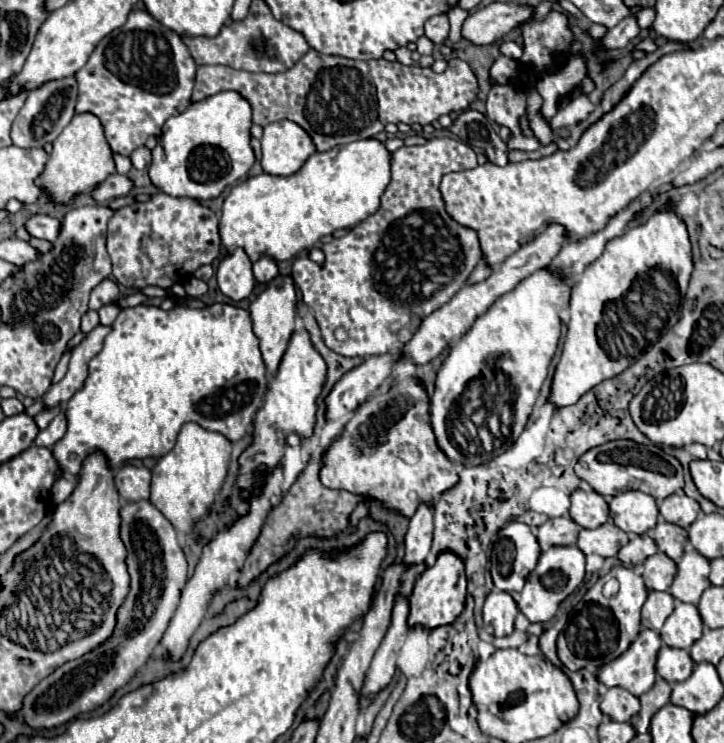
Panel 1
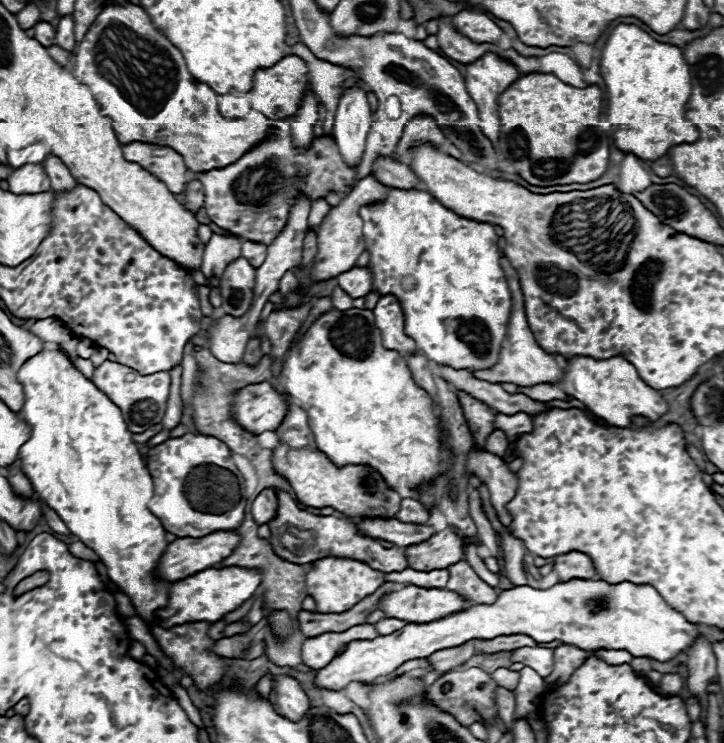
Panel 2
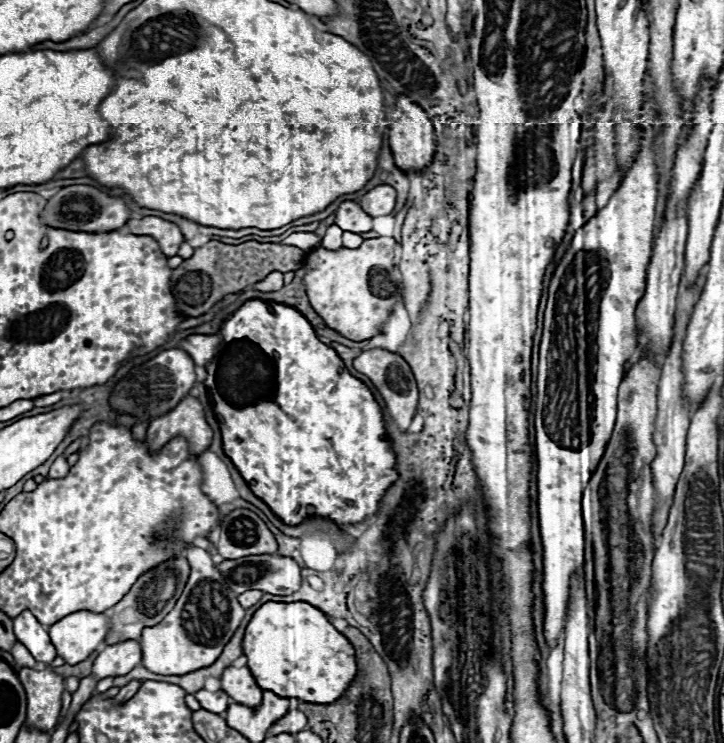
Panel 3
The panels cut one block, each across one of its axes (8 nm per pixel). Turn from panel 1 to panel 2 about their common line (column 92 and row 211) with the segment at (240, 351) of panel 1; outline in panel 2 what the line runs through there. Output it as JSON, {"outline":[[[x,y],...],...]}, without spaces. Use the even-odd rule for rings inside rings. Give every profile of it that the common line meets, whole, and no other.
{"outline":[[[388,188],[388,196],[382,200],[382,202],[374,202],[374,204],[364,204],[358,212],[364,220],[364,244],[366,244],[366,252],[370,252],[370,270],[374,274],[374,280],[372,280],[372,290],[378,290],[380,296],[386,296],[386,294],[394,294],[404,310],[404,332],[416,342],[418,350],[422,354],[426,354],[430,360],[438,362],[438,364],[448,364],[456,370],[460,368],[470,368],[470,370],[484,370],[484,368],[492,368],[496,362],[498,362],[498,350],[500,350],[500,344],[504,340],[504,334],[506,334],[506,322],[508,322],[508,316],[510,316],[510,306],[512,306],[512,296],[510,296],[510,290],[508,290],[508,284],[506,284],[506,278],[504,278],[504,272],[500,268],[500,250],[498,250],[498,236],[494,232],[494,226],[488,224],[488,222],[476,222],[476,220],[470,220],[470,218],[464,218],[464,216],[458,216],[454,214],[452,210],[444,208],[436,198],[432,198],[428,192],[424,190],[398,190],[398,188]],[[410,276],[414,280],[414,284],[406,290],[404,288],[404,278]]]}

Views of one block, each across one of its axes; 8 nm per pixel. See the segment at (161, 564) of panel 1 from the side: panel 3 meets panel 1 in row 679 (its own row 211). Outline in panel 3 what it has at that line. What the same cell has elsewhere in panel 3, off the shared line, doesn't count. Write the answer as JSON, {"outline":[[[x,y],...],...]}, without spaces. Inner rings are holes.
{"outline":[[[66,186],[48,200],[44,208],[44,220],[54,228],[74,232],[110,232],[122,228],[130,220],[130,210],[122,198],[108,196],[94,186]]]}

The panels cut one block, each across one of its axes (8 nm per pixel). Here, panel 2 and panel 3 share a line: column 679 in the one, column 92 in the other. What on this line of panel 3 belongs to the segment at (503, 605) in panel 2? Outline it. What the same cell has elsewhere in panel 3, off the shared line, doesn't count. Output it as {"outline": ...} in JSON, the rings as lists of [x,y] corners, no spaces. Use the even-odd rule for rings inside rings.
{"outline":[[[88,610],[68,614],[48,628],[52,644],[66,664],[78,664],[86,660],[104,642],[108,630],[110,618],[106,614]]]}

